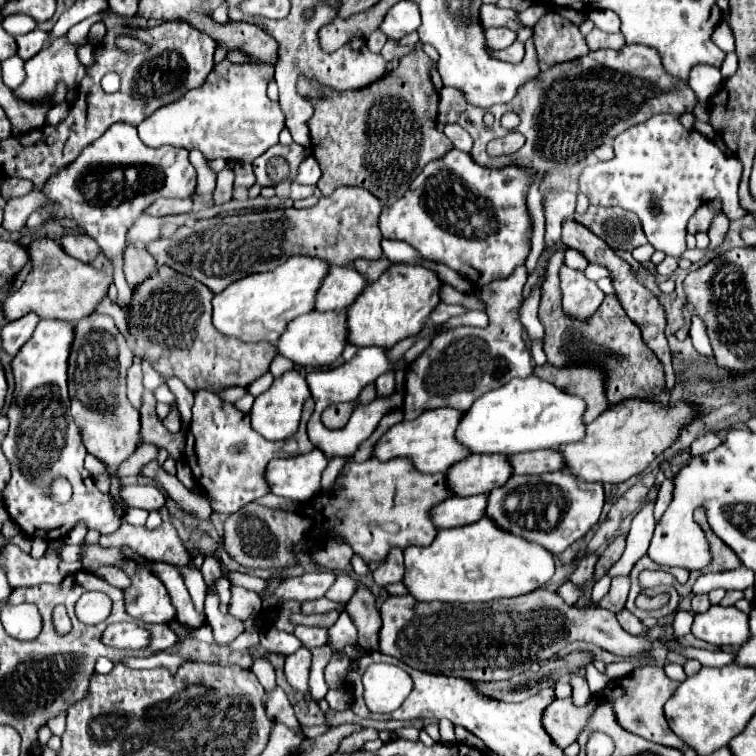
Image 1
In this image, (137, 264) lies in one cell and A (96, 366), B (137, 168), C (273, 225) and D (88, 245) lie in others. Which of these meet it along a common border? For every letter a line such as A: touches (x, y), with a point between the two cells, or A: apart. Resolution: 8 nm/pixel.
A: apart
B: touches (123, 271)
C: touches (151, 256)
D: apart

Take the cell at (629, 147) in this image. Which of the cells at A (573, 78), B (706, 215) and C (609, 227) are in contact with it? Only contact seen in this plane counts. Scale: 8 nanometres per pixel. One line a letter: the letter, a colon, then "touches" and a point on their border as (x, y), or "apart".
A: touches (645, 120)
B: touches (701, 205)
C: touches (624, 209)

